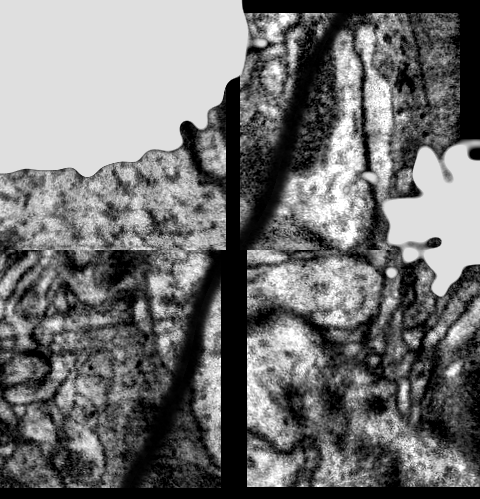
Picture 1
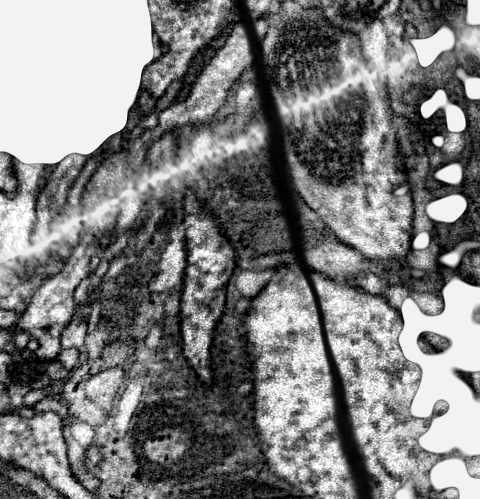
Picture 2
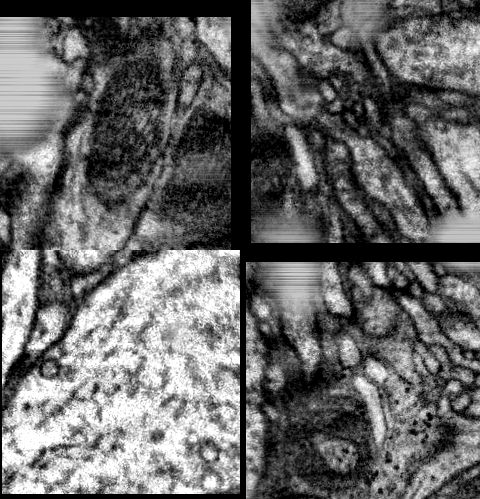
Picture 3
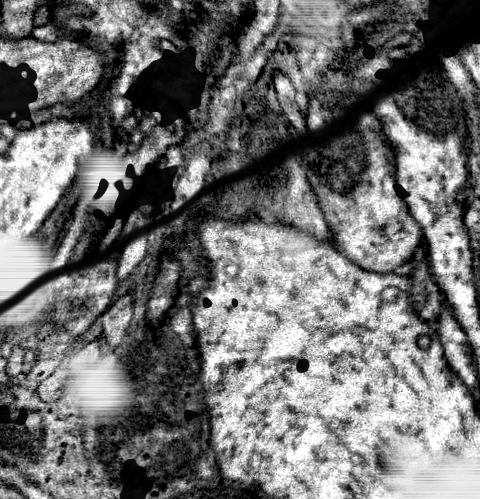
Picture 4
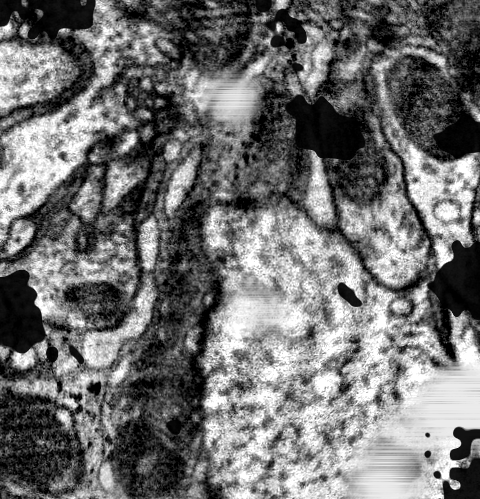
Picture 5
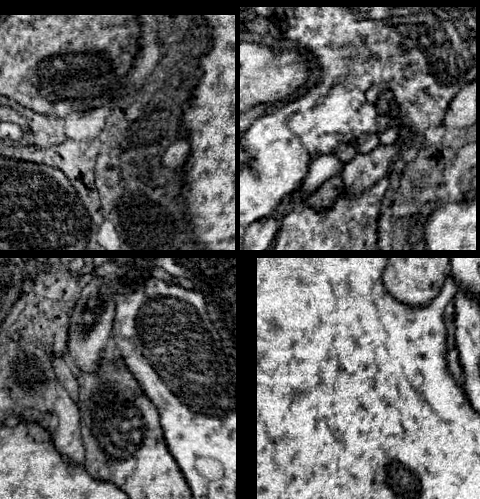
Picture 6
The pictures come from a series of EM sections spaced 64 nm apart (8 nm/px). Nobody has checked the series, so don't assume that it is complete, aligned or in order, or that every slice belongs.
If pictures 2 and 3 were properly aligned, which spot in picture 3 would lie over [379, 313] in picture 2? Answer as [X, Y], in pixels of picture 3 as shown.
[103, 308]

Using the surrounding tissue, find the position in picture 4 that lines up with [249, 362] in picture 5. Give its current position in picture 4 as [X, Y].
[236, 338]

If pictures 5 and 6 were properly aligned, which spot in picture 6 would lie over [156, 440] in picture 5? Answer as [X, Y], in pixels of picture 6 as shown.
[152, 202]

